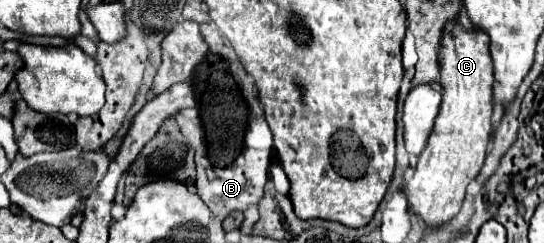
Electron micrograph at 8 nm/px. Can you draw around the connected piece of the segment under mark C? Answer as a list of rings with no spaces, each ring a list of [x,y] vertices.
[[[459,17],[447,21],[441,37],[439,69],[443,101],[435,119],[427,147],[419,155],[413,179],[405,185],[409,207],[427,227],[451,221],[463,203],[467,185],[477,177],[491,139],[493,115],[493,65],[489,57],[489,35],[473,25],[463,25]]]

